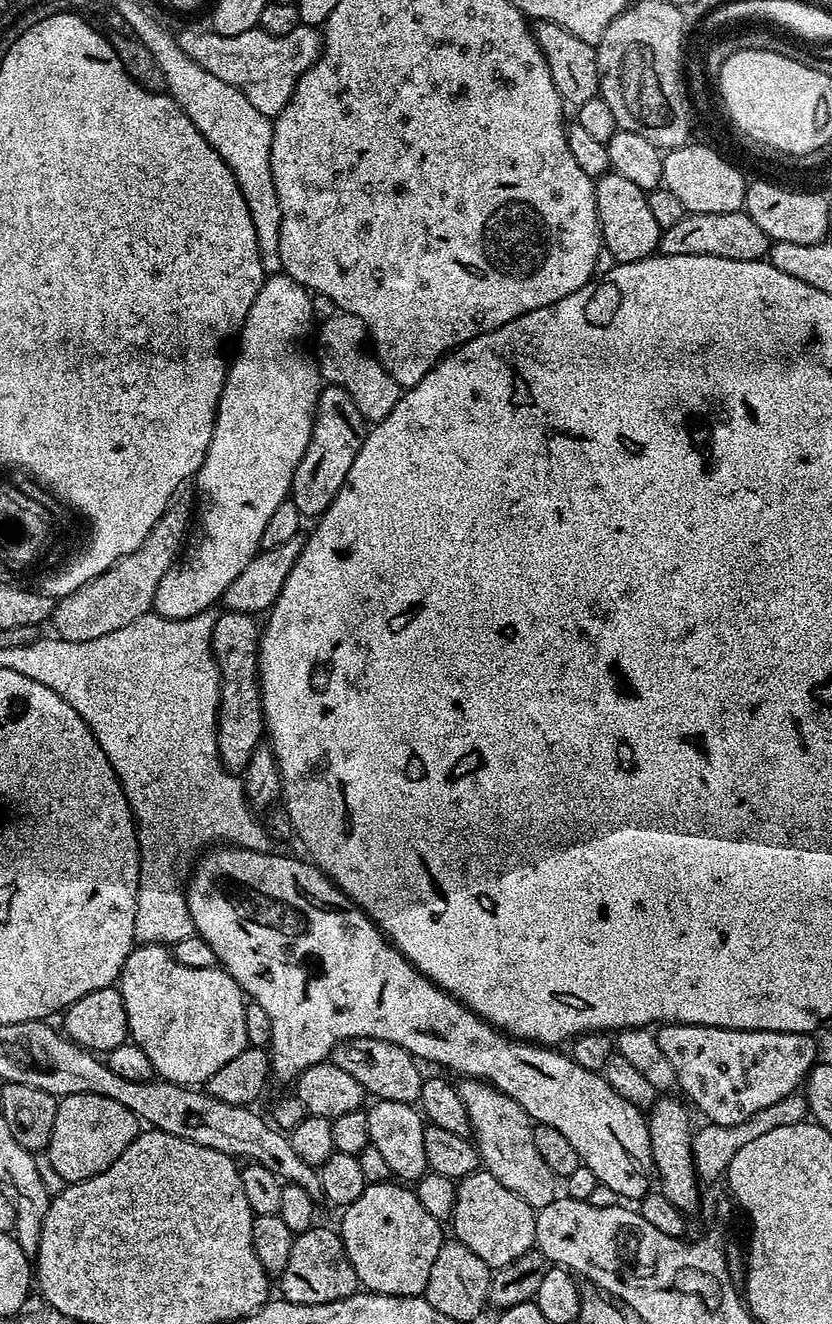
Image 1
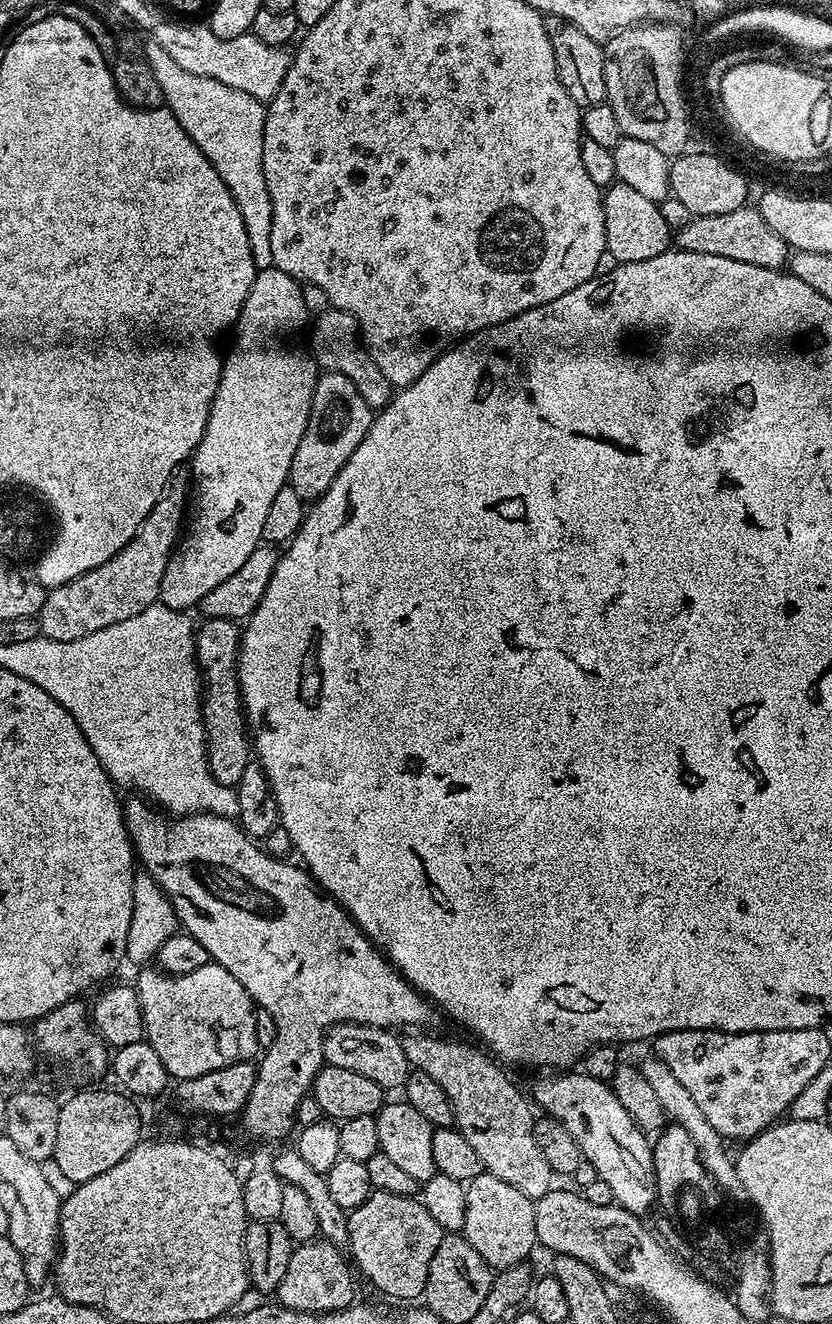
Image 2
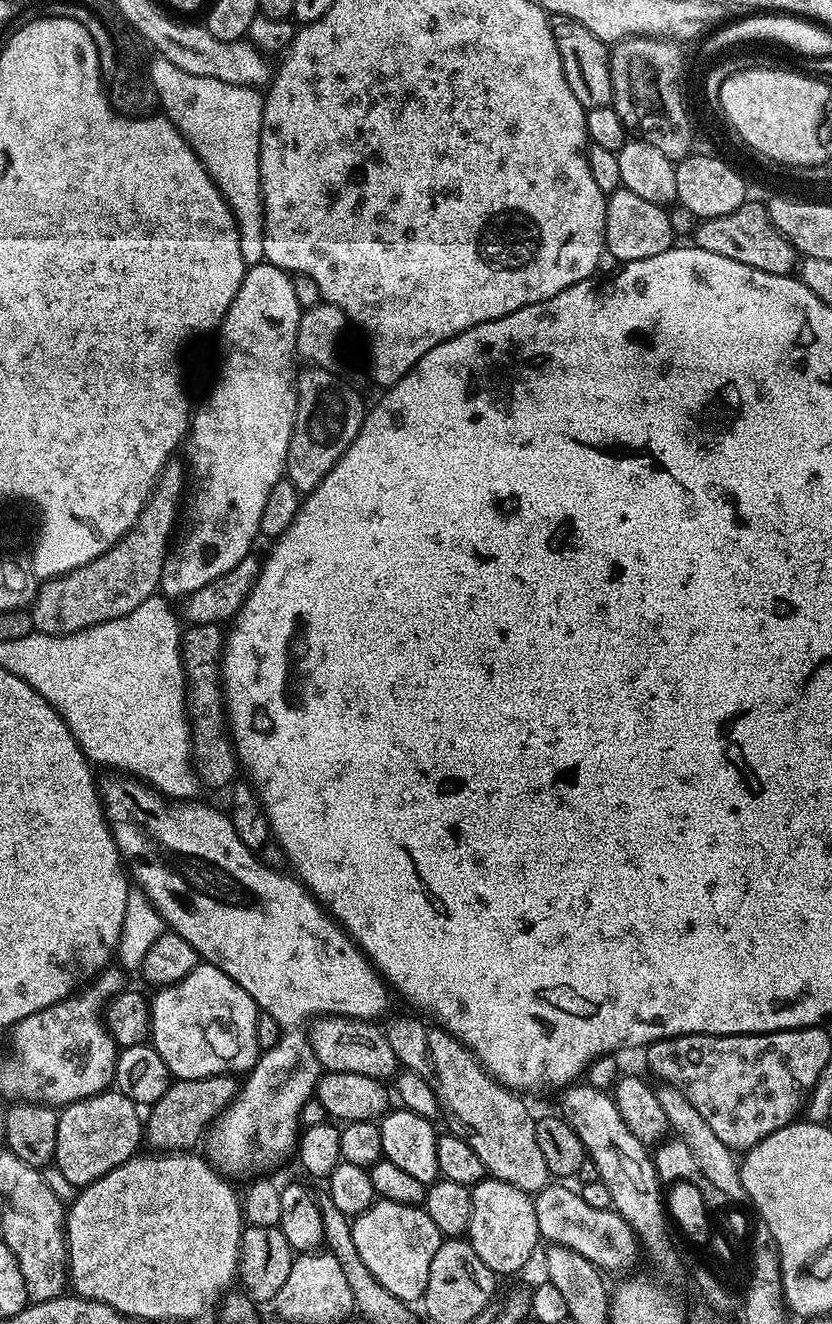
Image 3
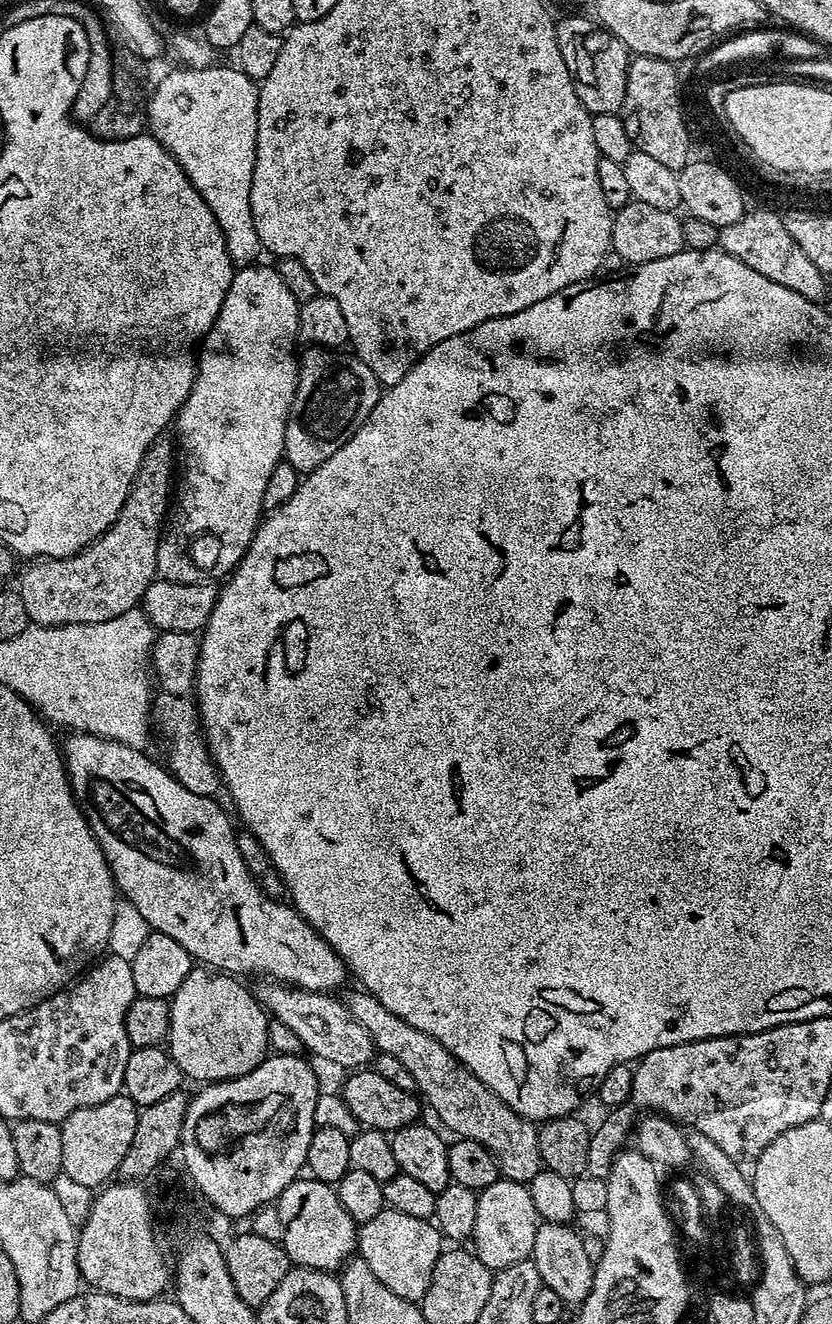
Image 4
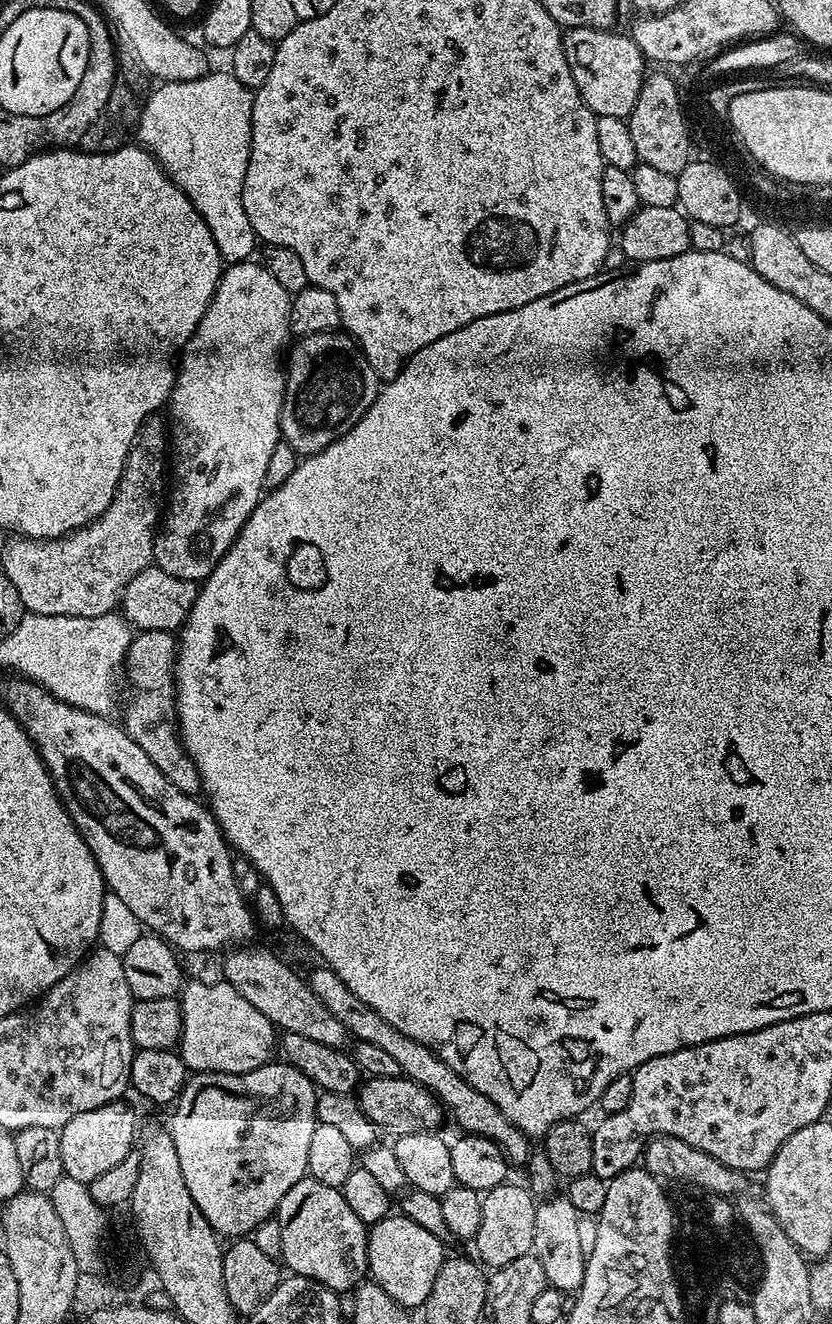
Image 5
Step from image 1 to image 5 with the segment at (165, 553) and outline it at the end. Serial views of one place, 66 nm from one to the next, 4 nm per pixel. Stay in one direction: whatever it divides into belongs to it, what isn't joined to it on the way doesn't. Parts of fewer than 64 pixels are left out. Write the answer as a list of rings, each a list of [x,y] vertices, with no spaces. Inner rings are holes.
[[[159,415],[149,416],[148,421],[140,427],[140,433],[136,436],[136,440],[132,444],[132,449],[128,455],[128,461],[124,467],[124,473],[120,479],[120,485],[116,487],[116,494],[108,509],[91,524],[85,524],[79,528],[77,532],[70,532],[67,536],[59,536],[57,540],[29,540],[27,538],[12,538],[12,541],[4,548],[4,564],[2,570],[10,578],[10,582],[14,582],[14,587],[18,589],[18,598],[22,598],[25,609],[34,614],[50,614],[51,616],[77,616],[78,618],[98,618],[107,612],[116,612],[118,605],[122,600],[122,593],[126,585],[132,581],[141,572],[146,570],[153,563],[152,551],[154,550],[154,542],[156,541],[156,533],[158,525],[162,520],[162,501],[166,496],[166,468],[164,472],[164,463],[170,460],[170,432],[160,421]]]

